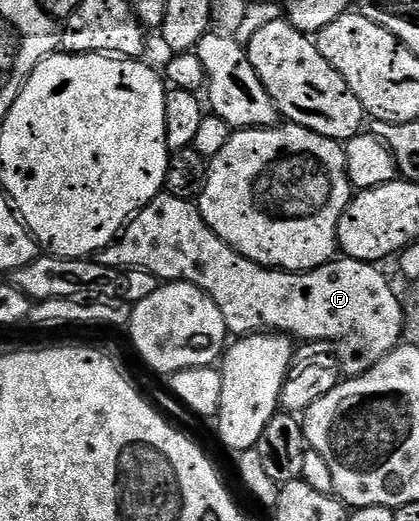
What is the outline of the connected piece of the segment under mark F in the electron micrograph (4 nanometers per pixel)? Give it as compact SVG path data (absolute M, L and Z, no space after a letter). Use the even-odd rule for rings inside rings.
M165 191L153 197L135 217L130 218L120 236L109 247L99 251L96 259L104 267L113 269L143 269L156 275L162 283L187 281L189 285L195 285L210 296L216 307L220 307L226 332L235 338L266 330L293 335L302 343L329 341L336 346L338 364L346 377L358 377L367 373L376 367L376 363L380 363L380 359L397 349L403 340L402 301L399 294L397 297L390 290L390 285L386 282L385 275L378 270L381 268L377 264L342 257L321 265L318 269L307 269L304 273L268 269L265 265L257 265L240 255L231 245L224 244L210 230L195 202L176 199Z

